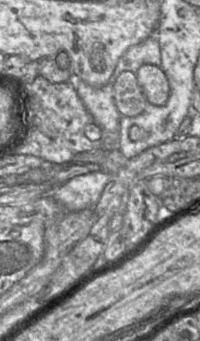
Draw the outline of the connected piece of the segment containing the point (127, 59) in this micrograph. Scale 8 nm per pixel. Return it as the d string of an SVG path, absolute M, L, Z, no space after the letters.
M156 31L144 41L128 48L119 59L110 82L124 71L136 73L144 64L161 65L161 48Z

